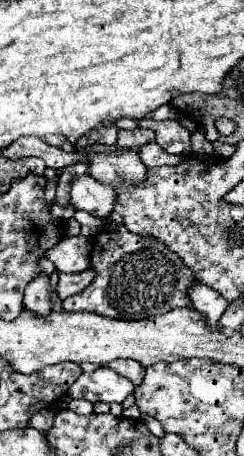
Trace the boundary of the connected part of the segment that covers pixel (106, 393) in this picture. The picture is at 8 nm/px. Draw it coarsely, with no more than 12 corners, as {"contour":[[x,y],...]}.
{"contour":[[111,368],[83,372],[69,396],[123,402],[135,386]]}

